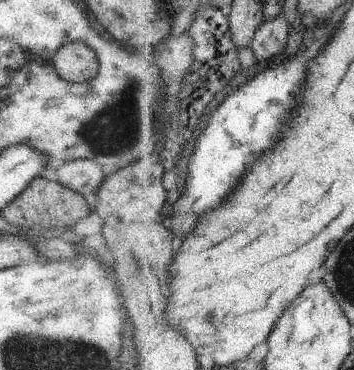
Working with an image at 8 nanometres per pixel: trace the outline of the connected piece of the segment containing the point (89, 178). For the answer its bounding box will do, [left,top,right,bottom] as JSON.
[57,160,107,197]

